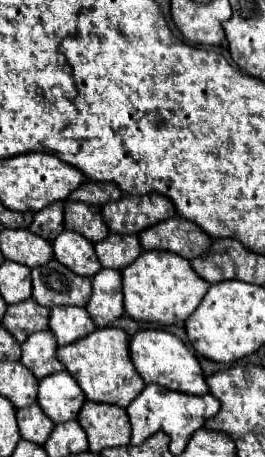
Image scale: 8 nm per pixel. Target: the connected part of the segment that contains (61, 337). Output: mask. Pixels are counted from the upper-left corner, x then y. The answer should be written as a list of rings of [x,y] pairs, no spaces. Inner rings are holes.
[[[54,306],[50,308],[50,332],[56,336],[58,346],[72,344],[78,338],[94,332],[96,326],[88,312],[78,306]]]

